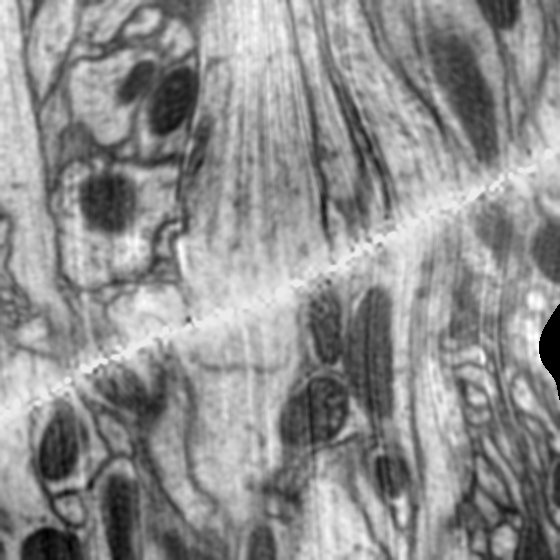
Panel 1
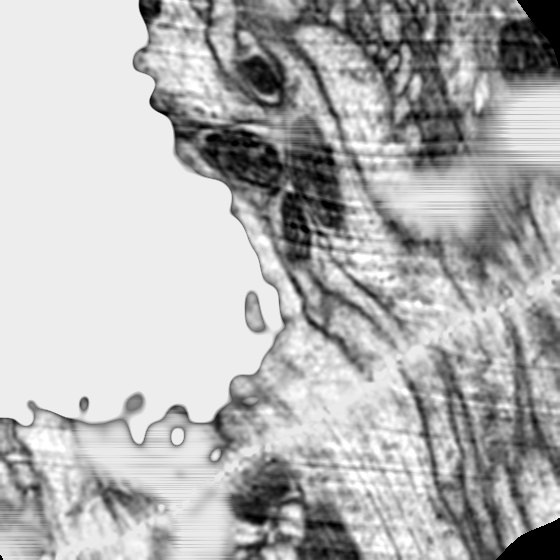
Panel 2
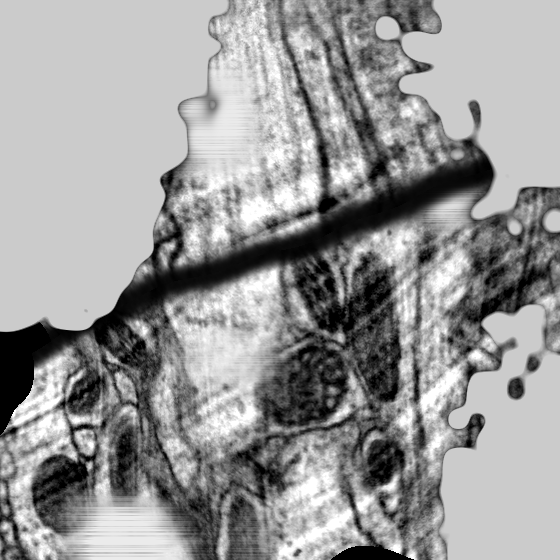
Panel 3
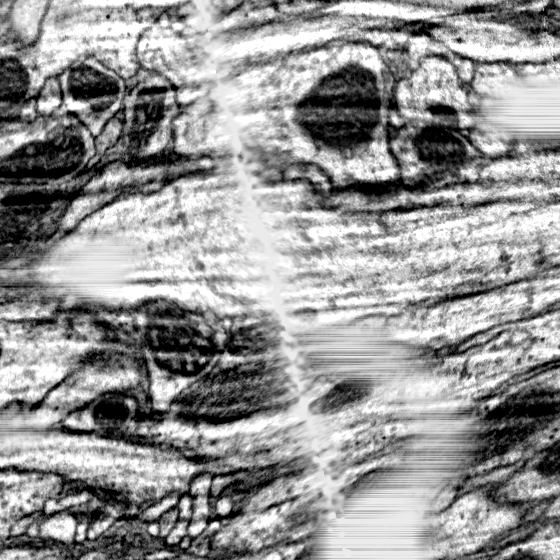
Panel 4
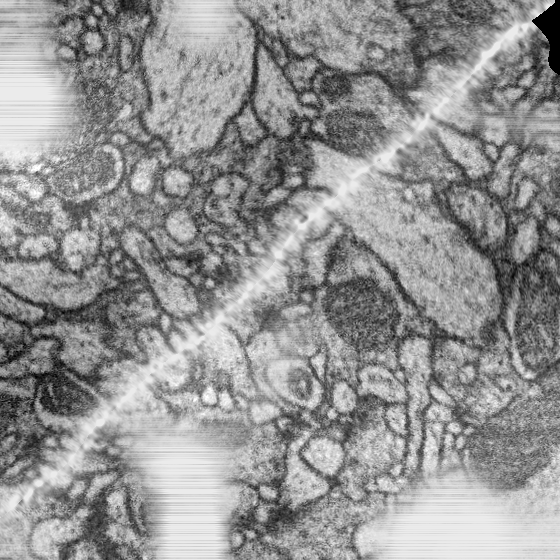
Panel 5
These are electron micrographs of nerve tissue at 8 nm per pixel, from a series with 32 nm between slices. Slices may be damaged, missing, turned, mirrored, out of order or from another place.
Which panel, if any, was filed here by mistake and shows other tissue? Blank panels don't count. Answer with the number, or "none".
5

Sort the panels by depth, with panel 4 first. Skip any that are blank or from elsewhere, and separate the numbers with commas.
4, 1, 3, 2

